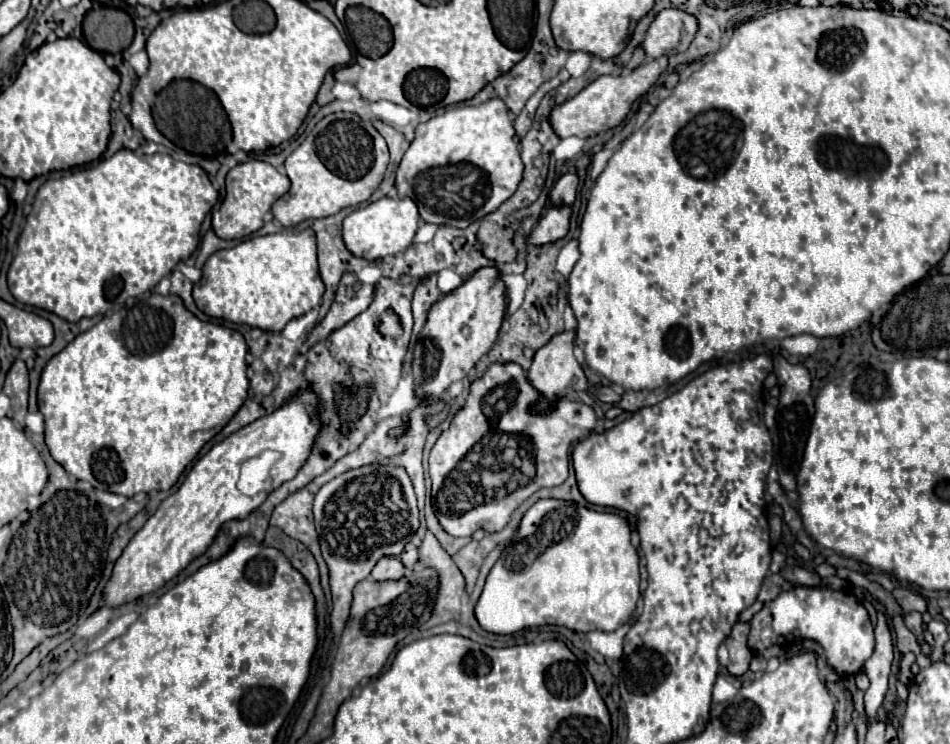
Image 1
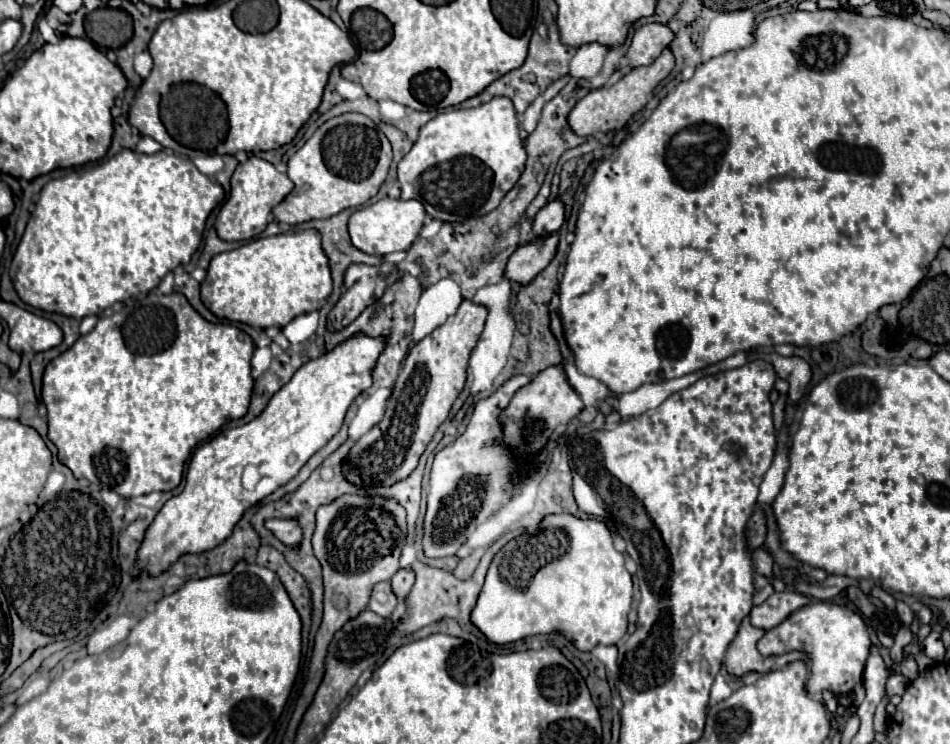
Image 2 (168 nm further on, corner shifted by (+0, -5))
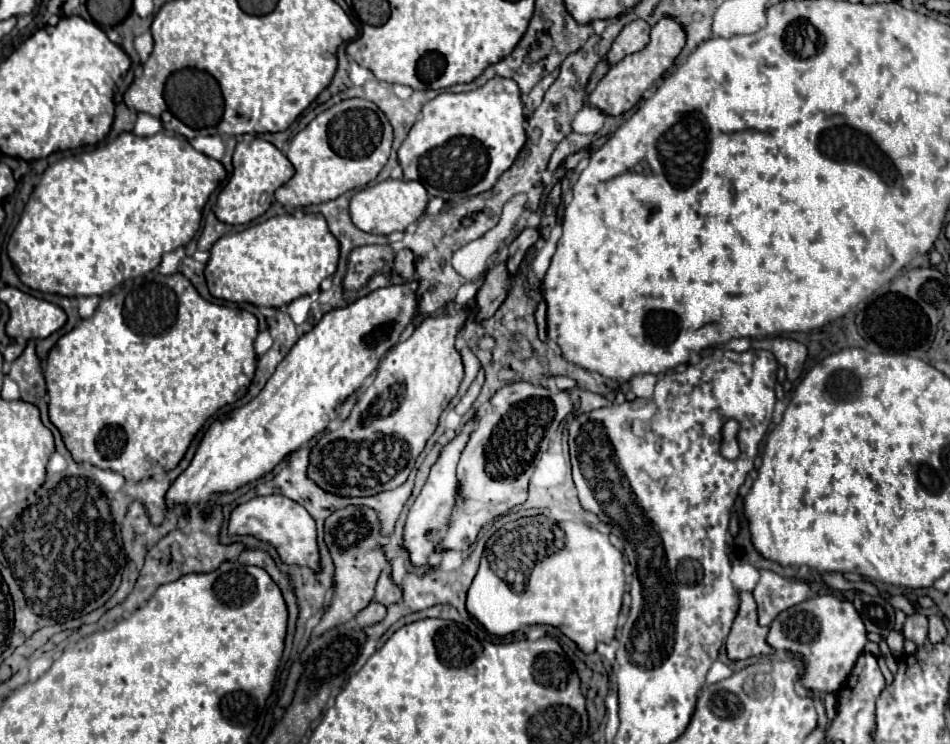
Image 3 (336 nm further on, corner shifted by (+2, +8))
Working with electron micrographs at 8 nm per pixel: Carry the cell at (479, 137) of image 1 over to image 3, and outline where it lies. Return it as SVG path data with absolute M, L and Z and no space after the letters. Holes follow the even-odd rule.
M493 77L469 93L443 92L425 103L421 119L399 147L403 179L419 181L431 197L457 201L489 191L525 145L525 115L513 79Z

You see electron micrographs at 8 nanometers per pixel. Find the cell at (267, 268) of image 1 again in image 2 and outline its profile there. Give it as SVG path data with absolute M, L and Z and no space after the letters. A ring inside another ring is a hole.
M303 230L301 234L277 234L257 238L231 252L217 254L209 268L207 278L201 282L201 302L217 316L231 322L243 322L255 328L287 326L295 316L321 308L321 302L331 294L331 272L327 256L321 250L321 236L317 230Z

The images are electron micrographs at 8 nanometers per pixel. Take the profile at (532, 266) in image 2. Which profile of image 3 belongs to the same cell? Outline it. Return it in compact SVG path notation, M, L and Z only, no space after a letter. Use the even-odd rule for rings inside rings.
M501 263L485 273L483 283L475 297L475 301L477 301L475 321L477 323L481 323L483 319L489 319L497 311L497 307L503 303L503 299L507 295L507 285L509 285L509 275L505 271L505 263Z

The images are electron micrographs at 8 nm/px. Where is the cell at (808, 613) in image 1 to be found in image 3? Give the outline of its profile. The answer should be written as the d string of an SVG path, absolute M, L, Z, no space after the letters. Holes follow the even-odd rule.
M821 595L779 613L771 623L767 643L777 651L791 651L805 659L807 673L801 677L805 689L835 693L845 683L857 657L863 653L867 631L853 603L833 595Z

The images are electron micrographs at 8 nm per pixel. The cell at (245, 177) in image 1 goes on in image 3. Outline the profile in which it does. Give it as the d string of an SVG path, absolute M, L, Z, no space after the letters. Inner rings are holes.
M259 137L251 141L239 141L233 153L233 175L217 199L217 219L229 225L243 225L257 219L271 207L275 189L287 183L293 175L295 169L291 161L273 143Z

